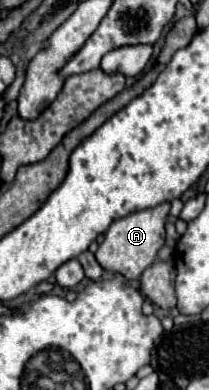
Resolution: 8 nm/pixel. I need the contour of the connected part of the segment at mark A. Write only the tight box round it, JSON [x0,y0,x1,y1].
[96,202,170,280]

